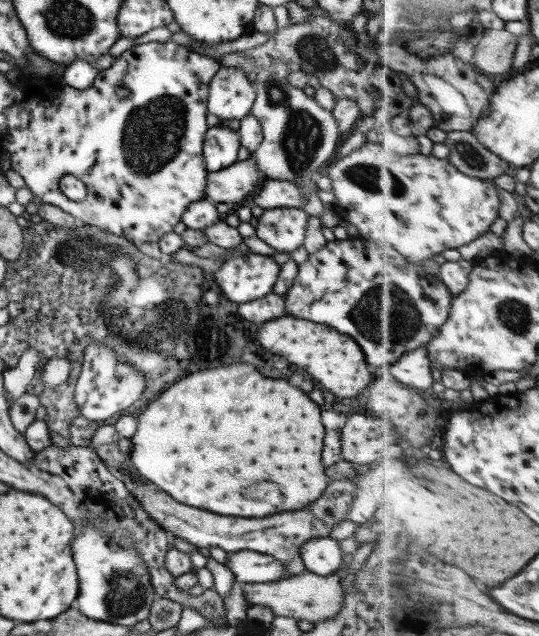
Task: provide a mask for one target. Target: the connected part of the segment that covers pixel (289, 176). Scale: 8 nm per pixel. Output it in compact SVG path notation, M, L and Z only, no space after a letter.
M274 58L270 66L256 73L252 82L255 99L249 115L260 122L262 138L251 156L264 179L286 180L294 186L302 186L305 196L300 209L308 216L320 218L324 207L316 195L318 189L314 180L324 167L324 162L336 150L341 133L329 110L320 107L312 97L288 83L288 75L293 69L295 67L290 62L286 64Z

